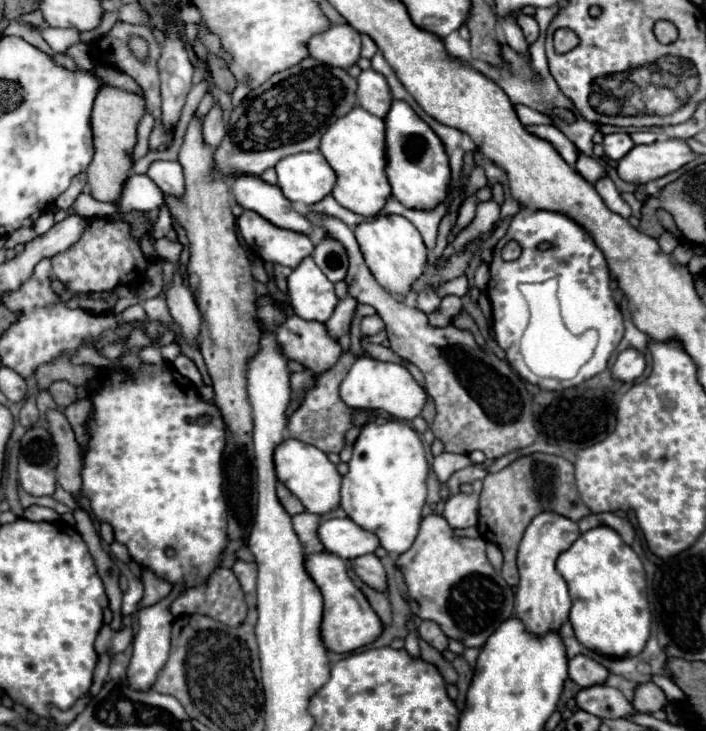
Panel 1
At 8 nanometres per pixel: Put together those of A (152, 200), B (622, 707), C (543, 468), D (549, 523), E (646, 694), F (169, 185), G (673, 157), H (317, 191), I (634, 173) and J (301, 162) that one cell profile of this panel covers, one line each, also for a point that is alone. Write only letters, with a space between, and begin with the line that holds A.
A
B
C
D
E
F
G I
H J

